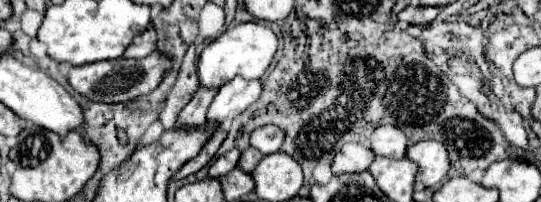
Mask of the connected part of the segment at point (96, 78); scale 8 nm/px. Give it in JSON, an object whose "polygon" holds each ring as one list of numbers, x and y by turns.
{"polygon":[[152,52,146,58,140,60,126,60,126,58,116,58,116,60,106,60,106,62,96,62,96,64,84,64,84,66,74,66,68,74,70,86,82,94,84,98,92,102,126,102,132,100,140,94,150,94,164,78,164,70,170,66,170,60,162,56,160,52]]}

